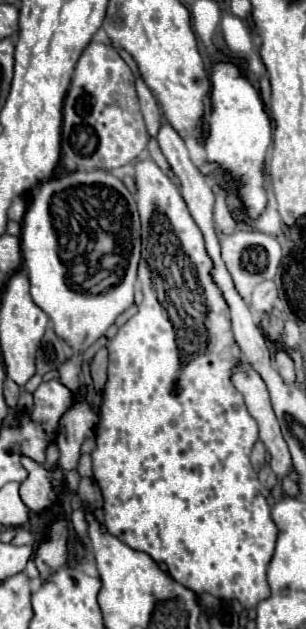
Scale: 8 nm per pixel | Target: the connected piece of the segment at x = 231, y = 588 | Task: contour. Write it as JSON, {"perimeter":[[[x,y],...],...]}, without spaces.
{"perimeter":[[[142,160],[136,164],[136,186],[138,186],[136,192],[138,212],[142,218],[142,258],[138,264],[138,280],[142,284],[144,300],[138,306],[138,312],[124,326],[120,326],[116,336],[106,344],[108,358],[110,358],[108,380],[104,384],[102,404],[98,412],[98,426],[96,426],[96,448],[92,452],[92,472],[104,496],[104,508],[102,508],[104,526],[112,536],[126,542],[130,548],[150,554],[158,564],[164,562],[172,578],[176,582],[182,582],[182,586],[198,594],[208,592],[222,600],[238,600],[246,610],[250,610],[256,608],[258,602],[270,596],[270,586],[266,582],[266,566],[270,564],[270,558],[274,554],[278,530],[270,516],[270,506],[262,494],[262,484],[258,482],[258,474],[250,464],[250,452],[254,442],[258,440],[258,424],[250,416],[244,404],[244,396],[232,384],[232,370],[236,364],[240,364],[242,352],[230,328],[230,308],[220,288],[212,280],[214,262],[206,252],[202,232],[198,230],[196,222],[190,218],[188,206],[180,196],[176,184],[156,166],[156,162]]]}

